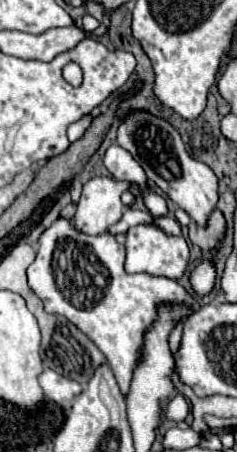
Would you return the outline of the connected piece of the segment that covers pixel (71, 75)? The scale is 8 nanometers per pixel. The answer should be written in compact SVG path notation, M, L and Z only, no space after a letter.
M68 63L66 67L64 67L64 79L70 83L70 85L80 85L82 83L82 71L80 71L80 67L76 65L76 63Z

